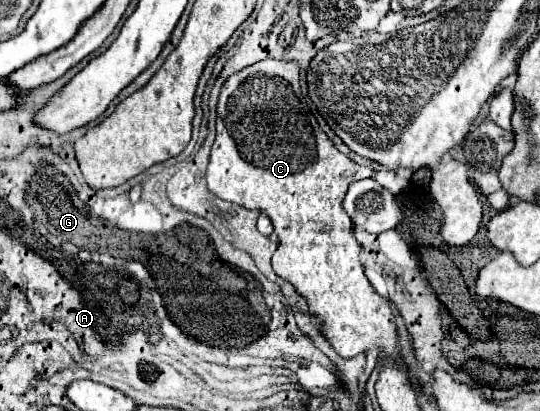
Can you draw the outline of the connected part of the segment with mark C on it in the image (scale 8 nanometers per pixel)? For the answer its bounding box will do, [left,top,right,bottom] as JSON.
[206,59,398,359]

